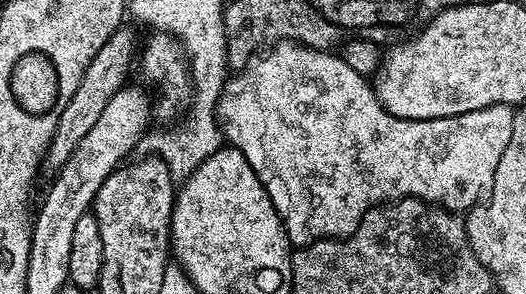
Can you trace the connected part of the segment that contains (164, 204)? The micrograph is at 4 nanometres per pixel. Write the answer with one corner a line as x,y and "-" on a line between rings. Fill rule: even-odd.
163,157
144,158
130,166
123,165
104,179
93,201
103,238
108,228
124,228
120,244
140,244
144,252
160,252
160,273
168,267
167,232
171,229
172,208
175,204
174,178

